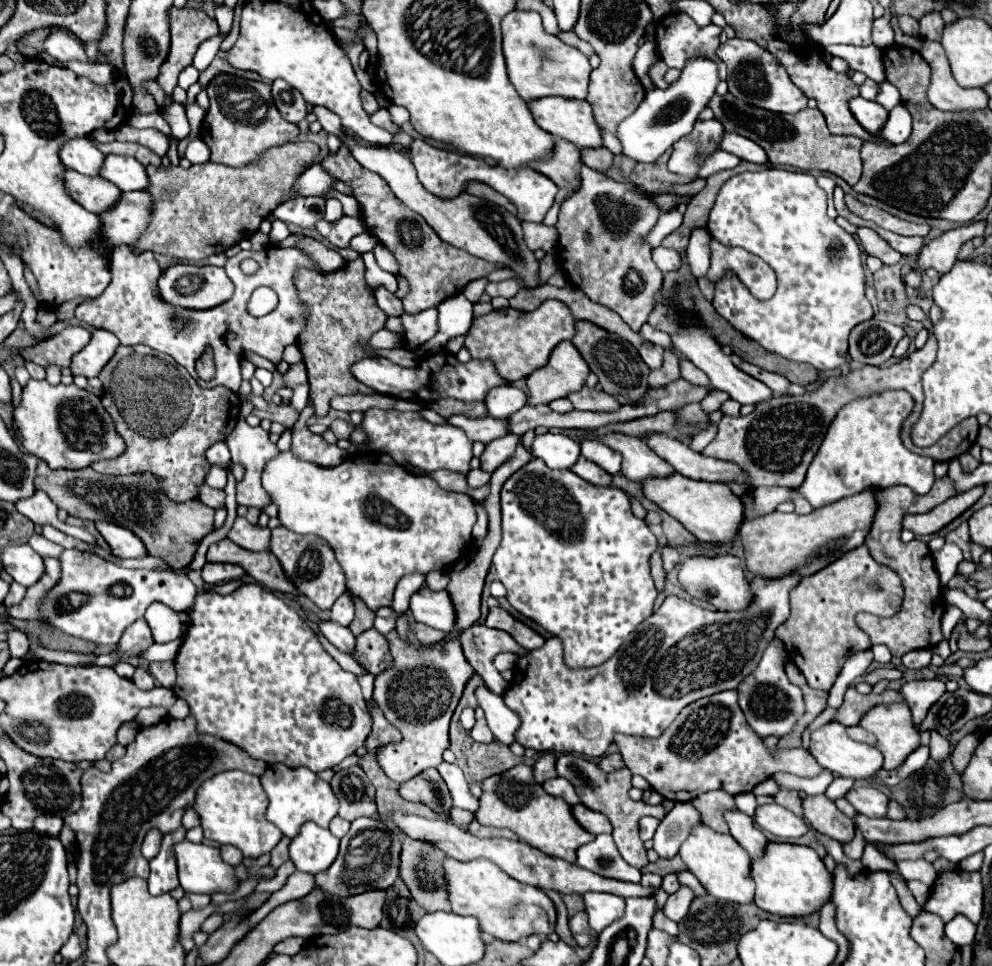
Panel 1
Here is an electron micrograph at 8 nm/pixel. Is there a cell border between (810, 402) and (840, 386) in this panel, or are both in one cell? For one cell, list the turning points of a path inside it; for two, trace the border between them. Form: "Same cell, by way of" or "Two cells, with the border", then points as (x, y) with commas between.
Same cell, by way of (828, 395)

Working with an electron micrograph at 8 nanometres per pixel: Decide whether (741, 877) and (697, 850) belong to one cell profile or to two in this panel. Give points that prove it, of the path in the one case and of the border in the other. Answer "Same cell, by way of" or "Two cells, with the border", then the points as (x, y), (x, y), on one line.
Same cell, by way of (715, 866)

